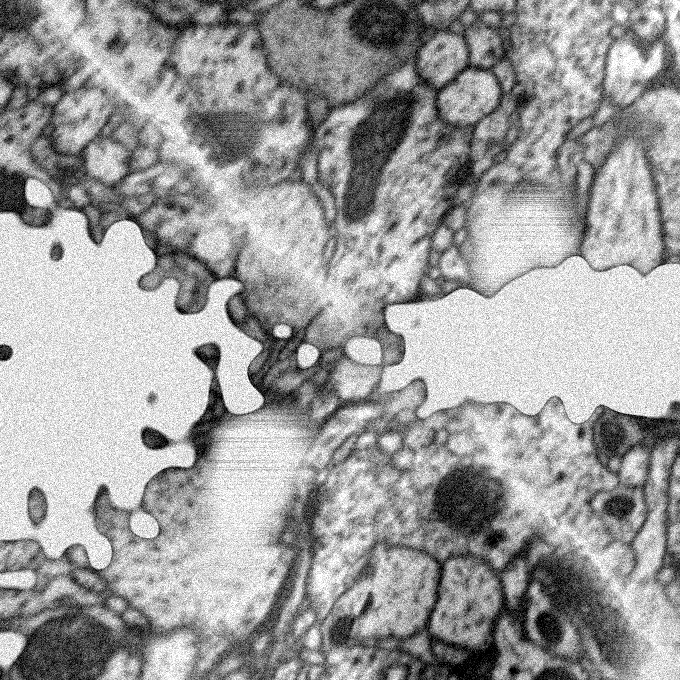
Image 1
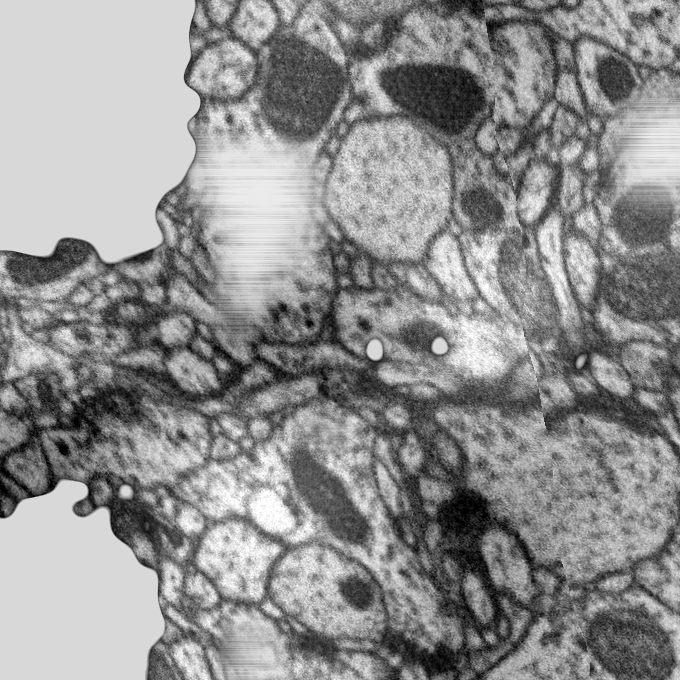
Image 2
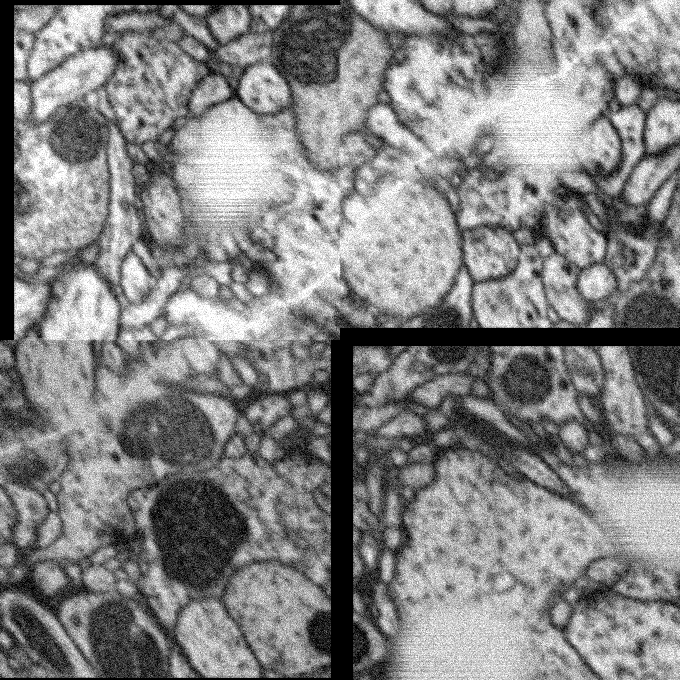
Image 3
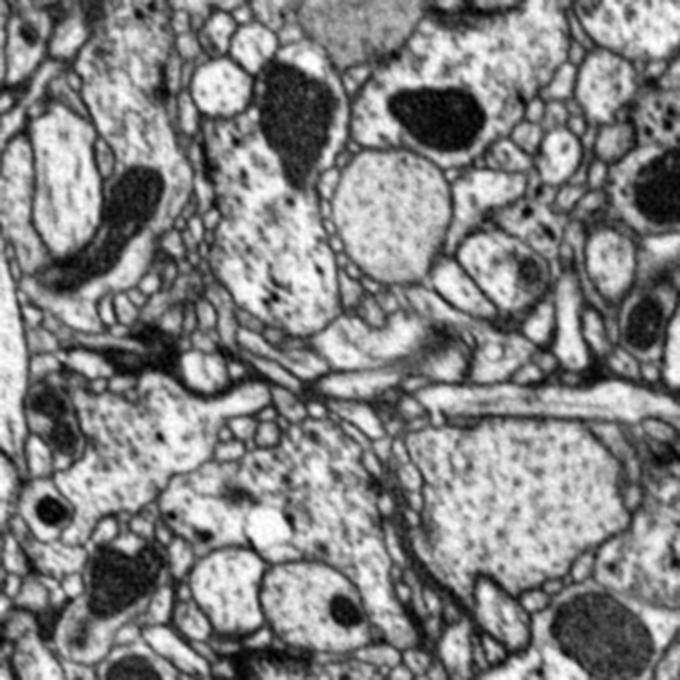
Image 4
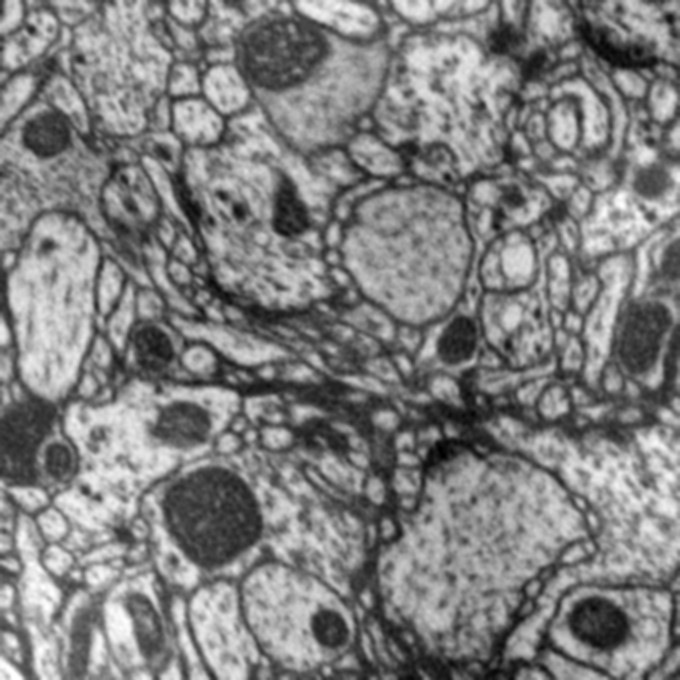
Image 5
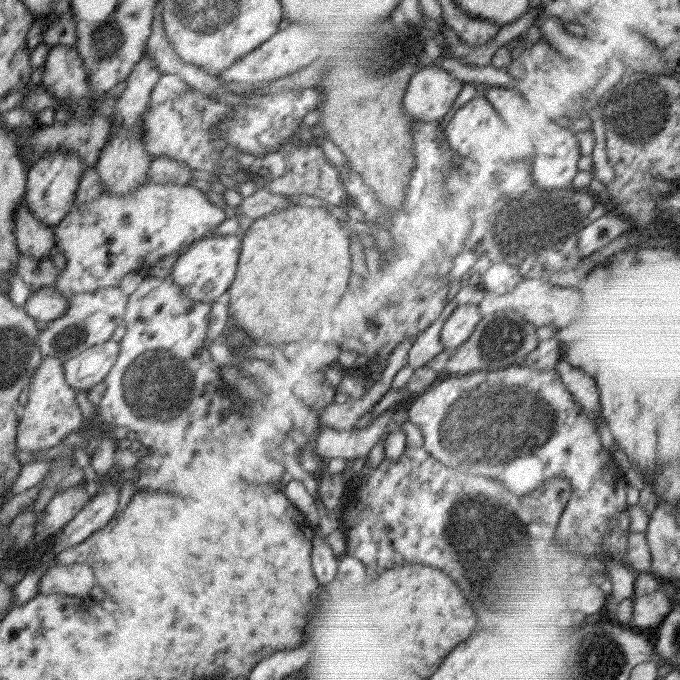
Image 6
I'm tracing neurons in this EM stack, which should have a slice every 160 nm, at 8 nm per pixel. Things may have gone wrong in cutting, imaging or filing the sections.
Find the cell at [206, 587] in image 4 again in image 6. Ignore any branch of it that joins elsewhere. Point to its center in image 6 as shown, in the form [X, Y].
[481, 669]

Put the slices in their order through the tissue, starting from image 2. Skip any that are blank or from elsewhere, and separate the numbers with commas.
2, 4, 1, 5, 3, 6

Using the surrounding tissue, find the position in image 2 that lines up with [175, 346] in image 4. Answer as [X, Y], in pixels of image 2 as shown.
[161, 331]

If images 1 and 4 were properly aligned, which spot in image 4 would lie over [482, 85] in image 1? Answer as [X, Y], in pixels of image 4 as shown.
[204, 82]

